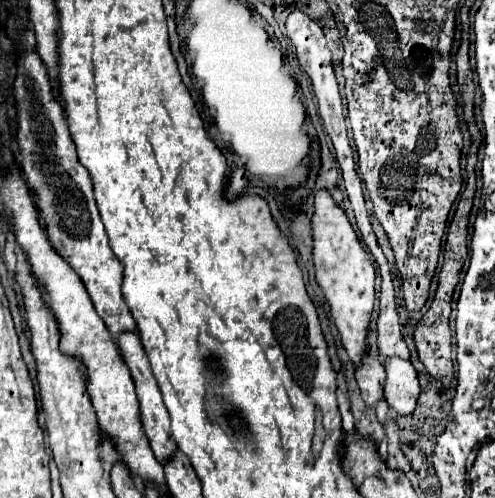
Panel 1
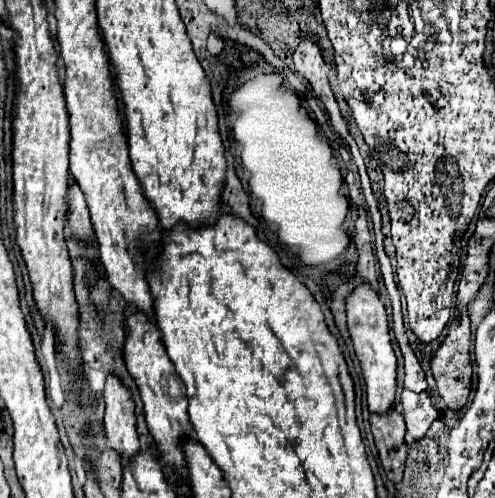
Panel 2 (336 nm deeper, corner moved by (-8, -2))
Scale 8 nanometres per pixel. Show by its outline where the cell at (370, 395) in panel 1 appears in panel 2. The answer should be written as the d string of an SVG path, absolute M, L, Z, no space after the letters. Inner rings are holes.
M388 410L384 416L370 416L370 430L374 436L374 444L380 456L380 464L390 482L400 482L404 472L404 462L408 456L408 448L404 442L406 426L402 416L396 410Z

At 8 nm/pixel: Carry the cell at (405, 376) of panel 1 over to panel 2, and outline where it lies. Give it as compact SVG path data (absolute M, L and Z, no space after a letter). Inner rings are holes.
M402 392L402 406L404 406L404 422L406 422L406 434L412 440L422 440L428 432L430 424L438 418L436 408L430 402L428 392Z

